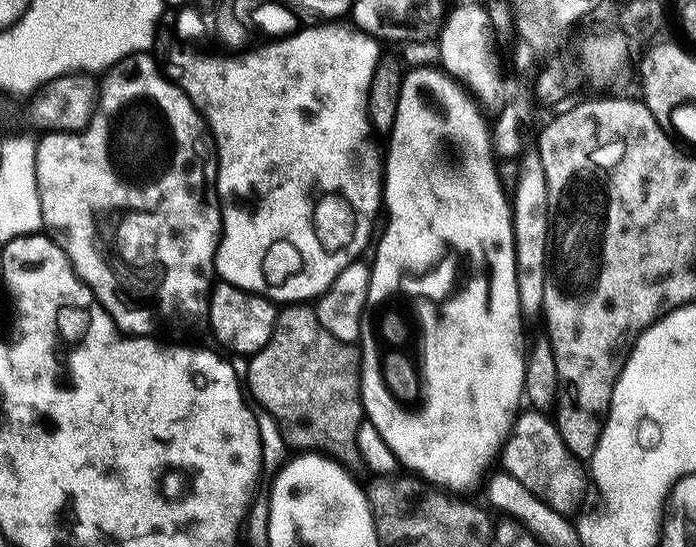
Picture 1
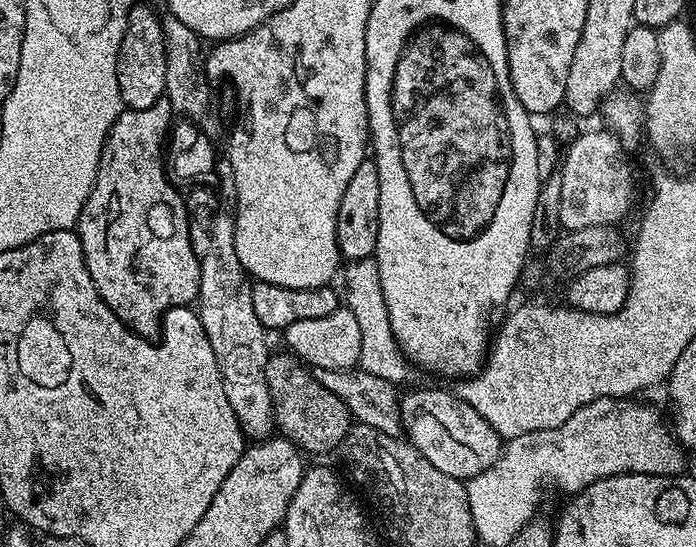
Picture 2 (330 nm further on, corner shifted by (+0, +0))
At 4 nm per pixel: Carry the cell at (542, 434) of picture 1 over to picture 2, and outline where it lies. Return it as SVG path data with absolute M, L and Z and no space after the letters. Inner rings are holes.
M420 388L400 400L400 422L407 439L442 474L467 482L496 463L502 438L469 404L440 388Z

